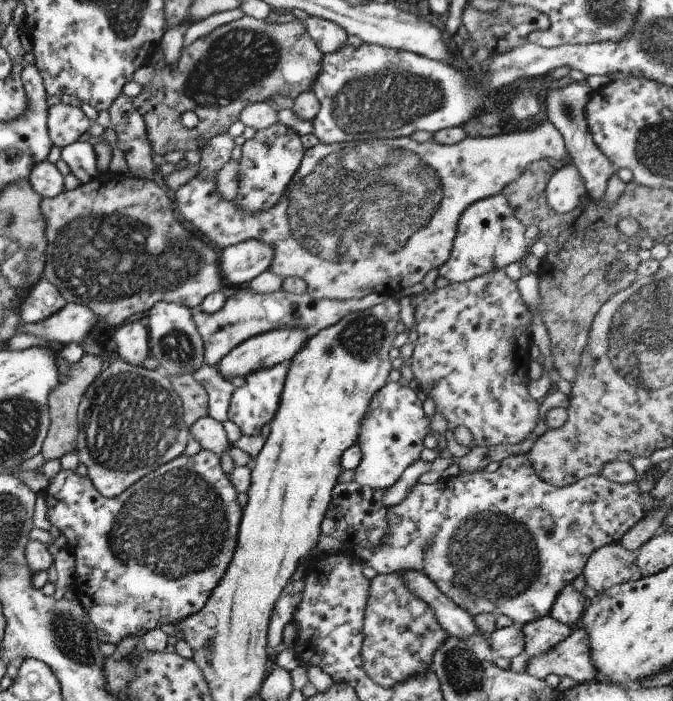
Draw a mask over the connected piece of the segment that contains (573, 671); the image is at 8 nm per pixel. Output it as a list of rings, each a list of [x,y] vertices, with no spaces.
[[[573,630],[543,654],[527,657],[524,672],[542,681],[549,675],[567,676],[576,683],[595,680],[596,669],[589,660],[585,631]]]

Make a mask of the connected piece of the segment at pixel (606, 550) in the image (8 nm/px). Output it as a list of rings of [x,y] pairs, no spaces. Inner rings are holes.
[[[609,543],[594,550],[583,565],[586,586],[600,593],[610,586],[637,580],[640,572],[635,559],[636,553],[623,549],[619,543]]]

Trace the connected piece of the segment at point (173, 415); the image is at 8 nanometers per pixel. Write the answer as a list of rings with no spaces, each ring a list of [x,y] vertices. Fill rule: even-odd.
[[[115,358],[93,379],[76,408],[77,436],[73,452],[86,468],[86,477],[105,498],[113,498],[158,466],[183,454],[188,430],[182,419],[181,401],[160,369],[148,370]]]

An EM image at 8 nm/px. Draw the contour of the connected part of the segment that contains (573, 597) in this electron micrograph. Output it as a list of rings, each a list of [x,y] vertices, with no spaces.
[[[571,583],[566,584],[556,594],[549,615],[563,624],[573,624],[582,615],[587,601],[587,598],[575,590]]]

